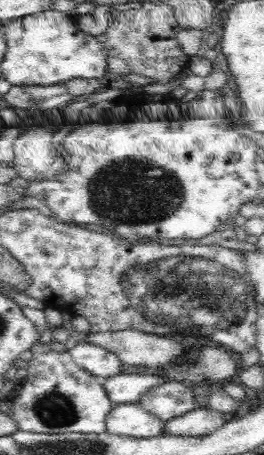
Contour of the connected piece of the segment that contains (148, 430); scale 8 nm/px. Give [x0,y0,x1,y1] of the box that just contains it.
[105,403,165,439]

